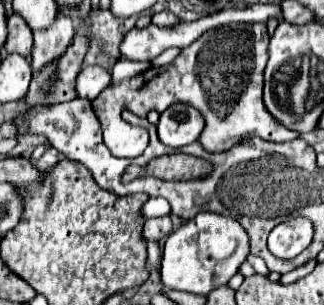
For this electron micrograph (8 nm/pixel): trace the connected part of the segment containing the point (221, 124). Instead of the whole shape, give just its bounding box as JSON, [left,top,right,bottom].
[92,23,298,157]

